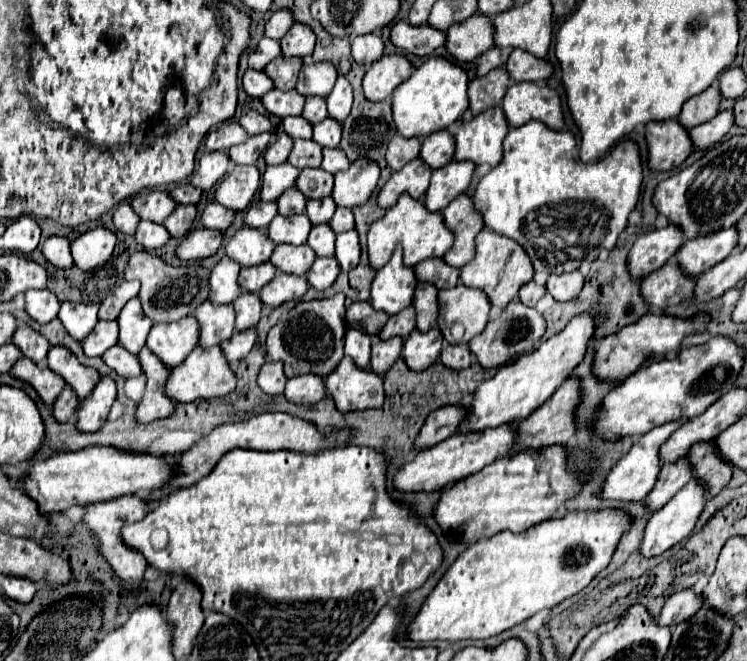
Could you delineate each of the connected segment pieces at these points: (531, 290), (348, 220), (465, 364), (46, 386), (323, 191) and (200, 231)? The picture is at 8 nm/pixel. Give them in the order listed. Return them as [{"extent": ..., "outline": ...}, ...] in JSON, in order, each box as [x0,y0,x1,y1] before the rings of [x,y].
[{"extent":[519,282,545,306],"outline":[[[529,282],[529,284],[523,284],[521,290],[519,290],[519,300],[525,304],[525,306],[535,306],[537,300],[545,294],[545,286],[539,286],[537,282]]]},{"extent":[329,208,355,234],"outline":[[[337,208],[335,214],[333,214],[333,220],[331,220],[329,224],[331,224],[331,228],[333,228],[337,234],[355,228],[355,218],[353,218],[351,208]]]},{"extent":[439,344,473,370],"outline":[[[445,344],[443,352],[441,352],[441,358],[439,358],[447,368],[453,368],[453,370],[463,370],[463,368],[469,368],[471,362],[473,362],[473,354],[469,350],[467,344]]]},{"extent":[11,358,65,404],"outline":[[[19,358],[11,368],[11,374],[31,384],[45,404],[53,404],[59,392],[65,388],[65,380],[61,380],[61,376],[57,376],[49,368],[39,368],[29,358]]]},{"extent":[297,168,333,198],"outline":[[[303,168],[297,178],[297,188],[307,198],[325,198],[333,192],[333,174],[323,168]]]},{"extent":[177,228,223,260],"outline":[[[195,228],[177,246],[177,256],[181,260],[203,260],[213,256],[223,242],[223,232],[209,228]]]}]

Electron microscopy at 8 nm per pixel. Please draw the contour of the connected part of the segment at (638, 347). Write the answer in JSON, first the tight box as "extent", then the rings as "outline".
{"extent":[593,312,711,380],"outline":[[[647,312],[645,316],[641,316],[641,320],[625,326],[617,334],[603,338],[597,344],[593,370],[599,378],[625,380],[643,364],[643,360],[647,360],[651,356],[665,356],[671,352],[679,352],[683,340],[687,340],[689,336],[693,336],[697,332],[703,332],[709,326],[709,322],[711,322],[711,316],[703,314],[703,312],[697,312],[691,318],[677,318],[677,316],[667,316],[667,314],[659,316],[659,314]]]}

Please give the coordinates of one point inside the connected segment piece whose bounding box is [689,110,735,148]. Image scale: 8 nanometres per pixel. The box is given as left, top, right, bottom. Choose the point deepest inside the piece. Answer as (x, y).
(704, 135)

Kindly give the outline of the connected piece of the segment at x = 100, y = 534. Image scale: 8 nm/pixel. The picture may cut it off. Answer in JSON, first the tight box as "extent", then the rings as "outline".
{"extent":[83,496,149,584],"outline":[[[121,496],[121,498],[113,498],[113,500],[107,500],[107,502],[97,502],[97,504],[87,506],[87,512],[83,516],[87,528],[99,538],[103,556],[111,564],[113,572],[119,578],[123,578],[125,582],[129,582],[129,584],[141,584],[143,582],[143,576],[145,576],[145,570],[149,568],[149,564],[145,562],[145,556],[139,550],[129,548],[121,540],[121,528],[125,524],[135,522],[135,520],[141,518],[141,506],[147,506],[147,502],[141,500],[139,496]]]}

